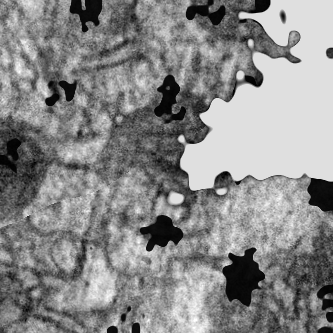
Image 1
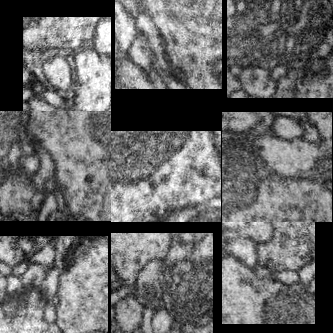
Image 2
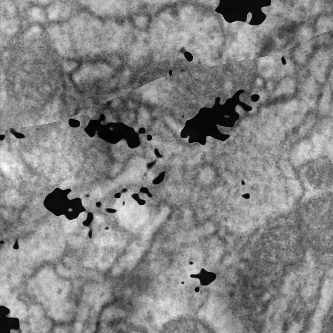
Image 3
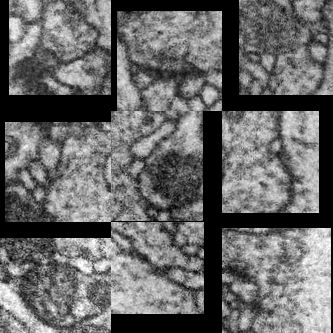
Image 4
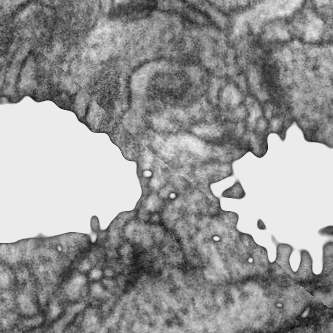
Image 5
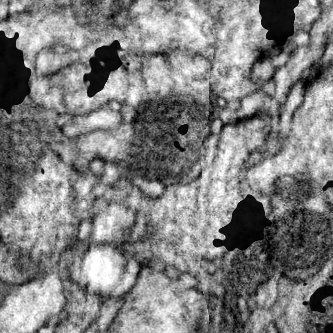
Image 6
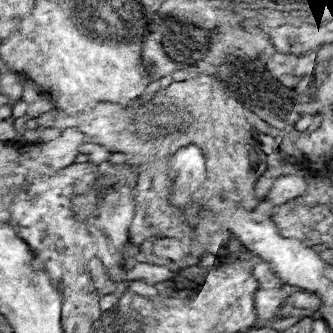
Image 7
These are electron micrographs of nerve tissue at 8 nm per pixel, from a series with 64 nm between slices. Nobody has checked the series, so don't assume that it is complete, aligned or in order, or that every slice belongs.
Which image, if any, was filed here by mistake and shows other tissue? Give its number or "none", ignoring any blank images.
none

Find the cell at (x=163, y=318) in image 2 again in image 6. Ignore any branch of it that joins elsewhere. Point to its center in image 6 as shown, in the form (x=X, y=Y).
(x=267, y=295)

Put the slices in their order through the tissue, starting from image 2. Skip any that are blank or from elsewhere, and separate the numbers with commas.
2, 1, 6, 3, 4, 7, 5

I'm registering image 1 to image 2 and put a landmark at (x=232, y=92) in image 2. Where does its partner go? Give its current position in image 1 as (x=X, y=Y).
(x=154, y=193)

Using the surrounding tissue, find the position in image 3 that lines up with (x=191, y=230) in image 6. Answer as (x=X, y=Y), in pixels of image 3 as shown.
(x=226, y=175)

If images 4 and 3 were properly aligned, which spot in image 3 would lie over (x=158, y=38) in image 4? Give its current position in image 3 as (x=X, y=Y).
(x=67, y=158)

